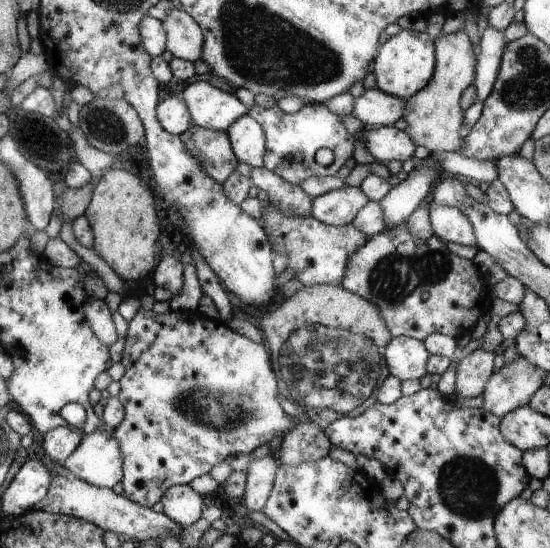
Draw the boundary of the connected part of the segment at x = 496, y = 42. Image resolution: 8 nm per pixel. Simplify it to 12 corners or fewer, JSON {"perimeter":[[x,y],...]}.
{"perimeter":[[488,26],[476,45],[473,83],[482,103],[492,92],[504,31]]}

